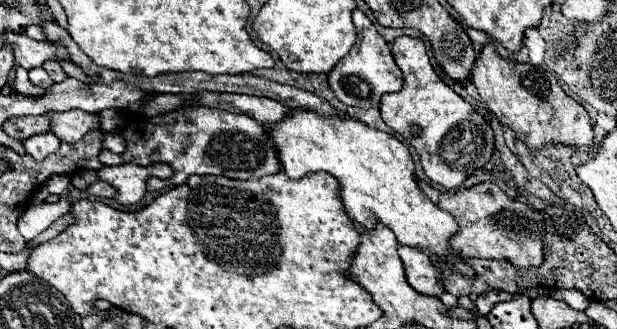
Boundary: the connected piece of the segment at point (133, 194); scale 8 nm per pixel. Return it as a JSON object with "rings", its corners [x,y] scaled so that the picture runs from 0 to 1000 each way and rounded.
{"rings":[[[198,495],[191,508],[165,508],[159,520],[159,538],[182,568],[191,574],[188,611],[207,623],[207,617],[224,617],[233,587],[237,587],[237,544],[240,538],[276,538],[279,520],[266,495],[227,508],[217,495]]]}

